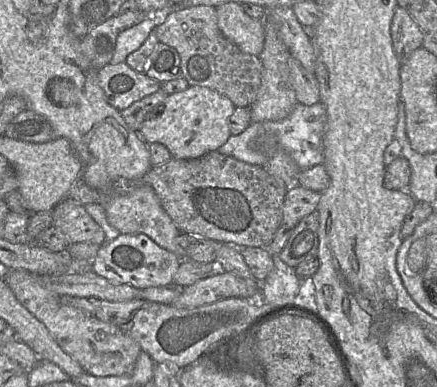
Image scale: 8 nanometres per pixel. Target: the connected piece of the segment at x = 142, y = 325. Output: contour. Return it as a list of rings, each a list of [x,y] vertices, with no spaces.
[[[260,282],[256,299],[229,297],[191,309],[144,299],[112,302],[96,298],[62,296],[59,302],[81,310],[88,317],[117,326],[131,336],[154,363],[174,363],[180,368],[199,360],[212,344],[242,329],[263,309]]]

